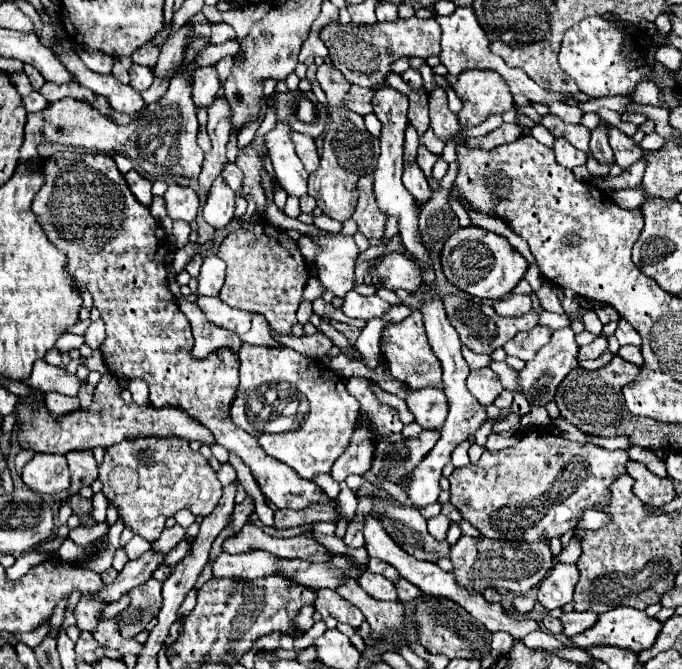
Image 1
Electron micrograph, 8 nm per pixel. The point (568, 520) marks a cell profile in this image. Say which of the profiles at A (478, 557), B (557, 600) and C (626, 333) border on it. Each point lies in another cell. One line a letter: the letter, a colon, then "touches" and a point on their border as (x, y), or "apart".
A: touches (514, 540)
B: apart
C: apart

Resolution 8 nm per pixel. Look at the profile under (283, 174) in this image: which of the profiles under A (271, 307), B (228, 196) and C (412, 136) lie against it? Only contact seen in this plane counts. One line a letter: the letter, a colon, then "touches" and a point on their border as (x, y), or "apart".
A: touches (266, 146)
B: apart
C: apart

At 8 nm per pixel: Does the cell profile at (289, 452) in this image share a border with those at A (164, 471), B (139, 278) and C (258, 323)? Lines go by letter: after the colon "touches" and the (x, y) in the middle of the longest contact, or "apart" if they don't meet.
A: apart
B: touches (253, 434)
C: touches (263, 344)

